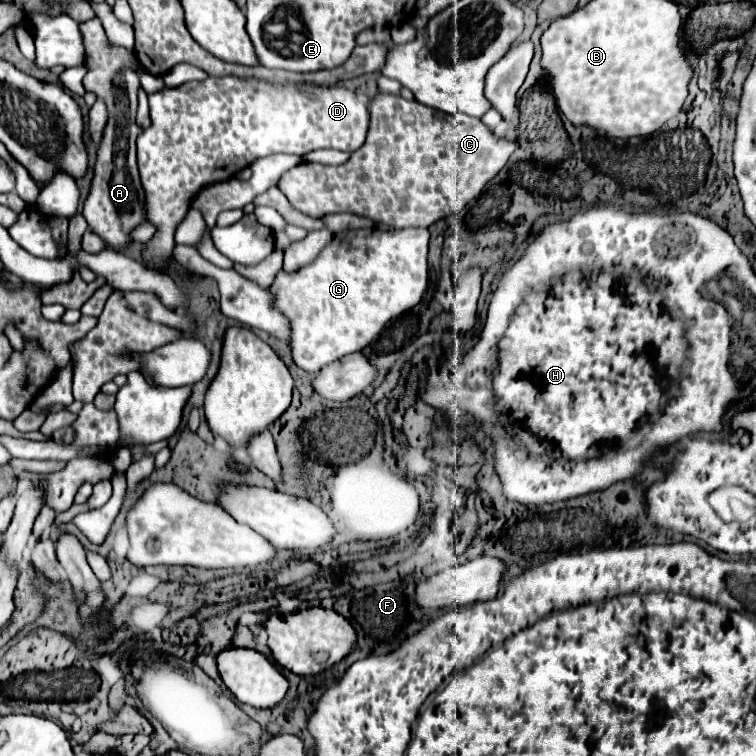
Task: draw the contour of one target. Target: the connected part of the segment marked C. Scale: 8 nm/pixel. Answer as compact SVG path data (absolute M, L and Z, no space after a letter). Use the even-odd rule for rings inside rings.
M378 92L368 102L368 112L370 126L366 142L362 148L352 152L344 164L324 166L300 162L278 180L276 186L294 208L312 218L320 218L332 212L352 212L370 218L374 224L386 224L394 228L428 228L436 220L460 212L470 200L474 200L486 182L490 182L502 170L516 148L514 142L498 138L494 132L490 132L490 128L478 118L464 114L450 116L416 100L404 100L398 94Z

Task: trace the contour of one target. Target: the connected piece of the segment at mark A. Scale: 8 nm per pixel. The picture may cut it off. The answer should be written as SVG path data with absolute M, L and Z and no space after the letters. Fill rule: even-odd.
M98 18L80 24L80 34L86 50L86 92L94 92L96 98L108 104L108 124L104 128L102 142L96 152L94 176L90 184L90 194L84 200L82 216L94 234L98 234L108 248L124 246L130 242L130 230L142 224L144 218L144 190L140 186L140 174L136 166L136 138L140 136L140 126L136 124L138 108L138 66L134 64L132 52L120 46L110 46L102 22Z

